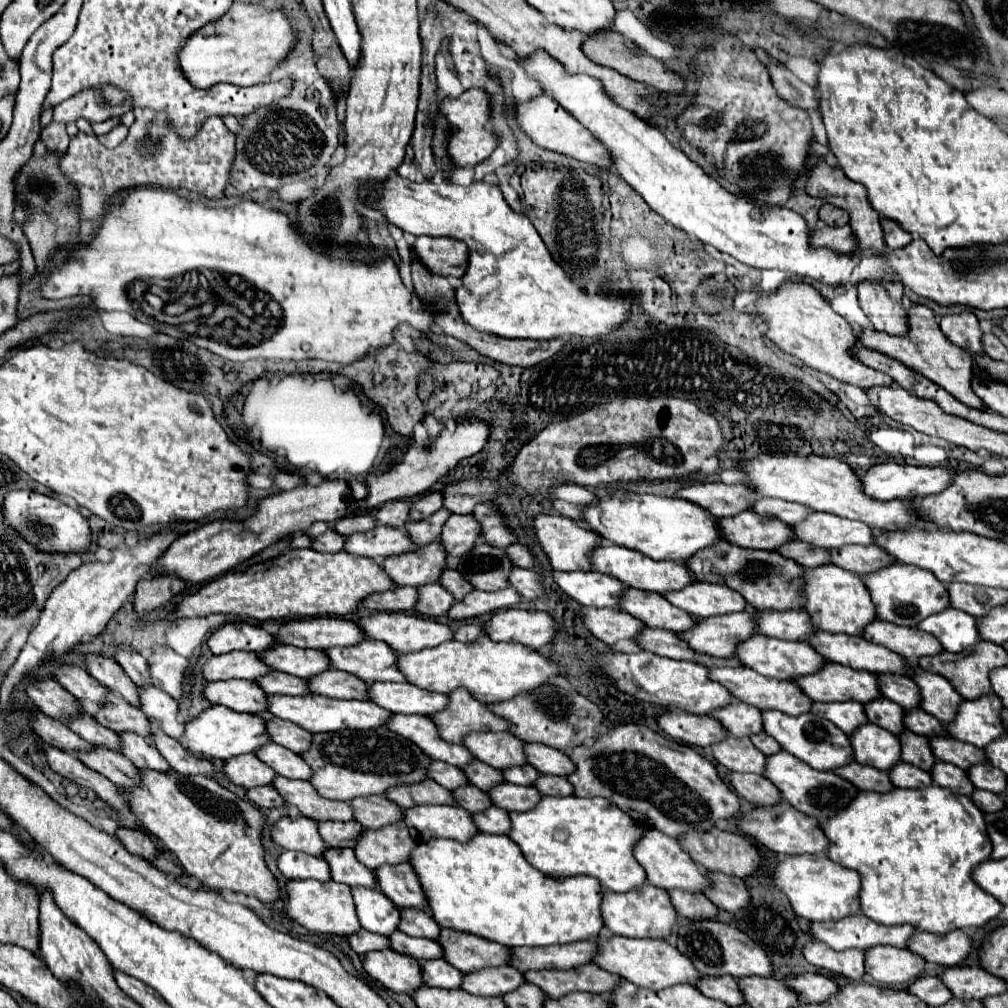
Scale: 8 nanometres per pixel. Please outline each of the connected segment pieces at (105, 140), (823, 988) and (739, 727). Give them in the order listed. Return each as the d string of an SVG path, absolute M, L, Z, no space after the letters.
M117 125L117 127L113 127L109 133L99 135L97 139L101 141L101 145L119 145L119 143L125 139L125 135L127 135L127 127Z
M817 973L795 975L785 979L785 985L797 993L799 1003L825 1003L831 995L837 993L837 983Z
M735 701L721 709L709 713L709 717L717 719L731 735L735 737L749 737L753 733L761 733L761 711L753 705Z

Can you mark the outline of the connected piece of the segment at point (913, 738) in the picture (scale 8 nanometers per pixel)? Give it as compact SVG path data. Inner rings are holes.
M905 731L899 735L899 741L901 741L901 761L911 763L911 765L925 769L925 771L929 771L933 767L935 757L931 753L927 737Z

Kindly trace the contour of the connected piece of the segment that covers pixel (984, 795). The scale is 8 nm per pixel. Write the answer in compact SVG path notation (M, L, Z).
M975 789L973 795L971 795L971 799L973 799L975 805L977 805L981 811L985 811L985 813L993 813L993 811L1005 809L1003 799L1001 799L999 795L995 795L995 793L989 793L989 791L979 791L979 789Z

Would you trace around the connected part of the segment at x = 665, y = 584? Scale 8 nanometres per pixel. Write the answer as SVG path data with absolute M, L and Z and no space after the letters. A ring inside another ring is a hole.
M601 543L599 547L595 547L589 553L591 559L591 567L593 571L601 571L607 573L615 579L619 579L623 585L633 587L633 589L643 589L643 591L653 591L653 593L665 593L665 591L673 591L673 589L683 589L685 585L689 585L693 581L693 575L689 573L689 569L685 565L673 565L673 561L649 561L649 557L641 555L641 553L633 553L629 549L611 545L611 543Z

